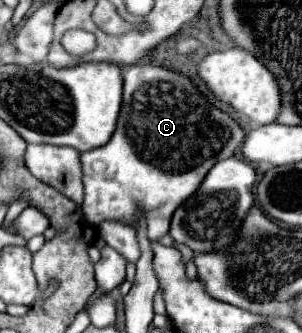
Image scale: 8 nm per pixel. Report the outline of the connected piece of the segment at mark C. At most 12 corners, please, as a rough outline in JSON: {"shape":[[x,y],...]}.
{"shape":[[136,64],[84,152],[86,222],[166,234],[244,130],[184,74]]}

